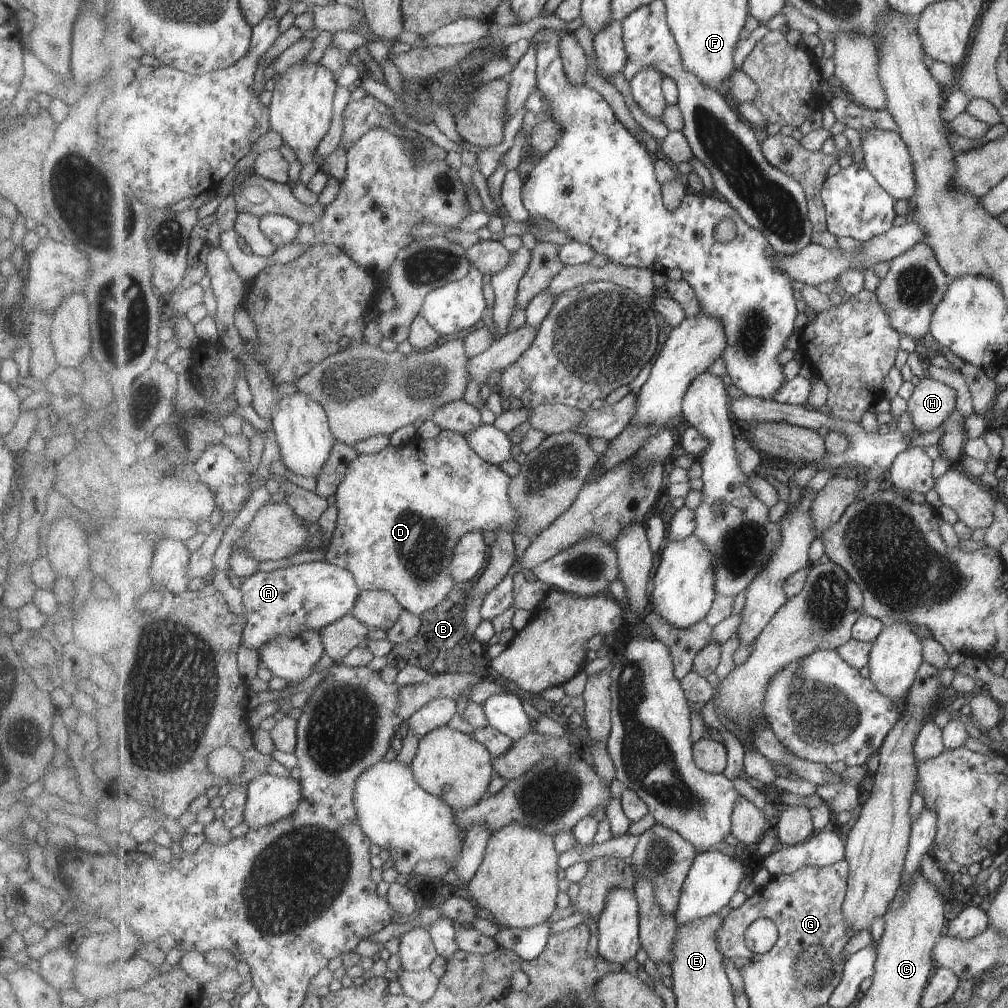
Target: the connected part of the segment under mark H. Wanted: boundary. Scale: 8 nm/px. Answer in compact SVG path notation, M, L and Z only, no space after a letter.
M924 377L907 400L907 411L918 434L933 432L951 418L957 392L942 382Z

